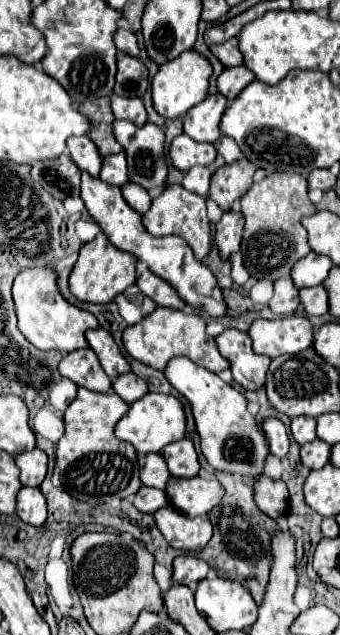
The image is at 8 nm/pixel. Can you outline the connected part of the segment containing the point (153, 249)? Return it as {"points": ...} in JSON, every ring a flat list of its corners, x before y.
{"points":[[82,173,80,185,82,185,82,201,88,209,88,213,102,227,102,231,112,241,112,245,116,245,118,249,122,249,126,253,132,253,138,261,146,263,154,275,158,275,160,279,164,279,166,283,170,283,176,289,176,293,182,297,182,301,186,305,196,307,196,309,204,309,214,319,226,315,226,303,224,303,222,289,220,289,216,277,212,275,212,271,204,263,194,259,192,249,180,237,176,237,176,235,152,237,144,229,140,215,124,201,120,187,104,183,94,177,88,177,88,173]]}

